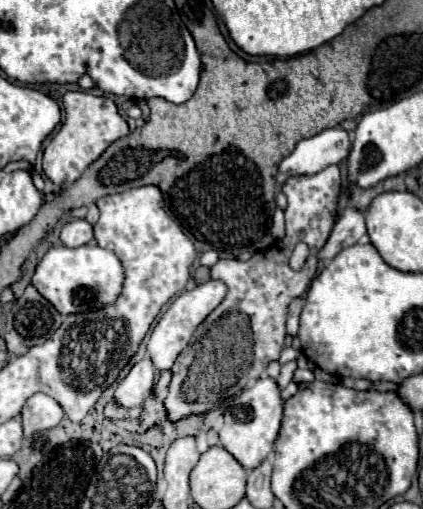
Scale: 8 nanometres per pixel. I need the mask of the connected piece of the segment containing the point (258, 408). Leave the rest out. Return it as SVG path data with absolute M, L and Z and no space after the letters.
M261 376L251 388L243 390L229 410L225 412L225 424L219 430L221 446L247 470L257 468L273 450L283 414L283 400L279 396L279 386L269 376Z

